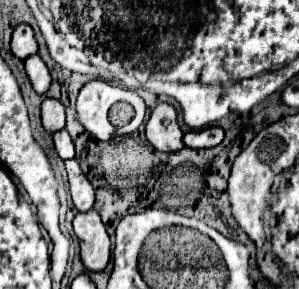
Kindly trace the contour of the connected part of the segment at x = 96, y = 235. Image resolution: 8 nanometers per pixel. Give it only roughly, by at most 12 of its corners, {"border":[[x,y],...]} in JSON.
{"border":[[95,210],[79,212],[73,228],[81,260],[89,272],[101,272],[111,244]]}

